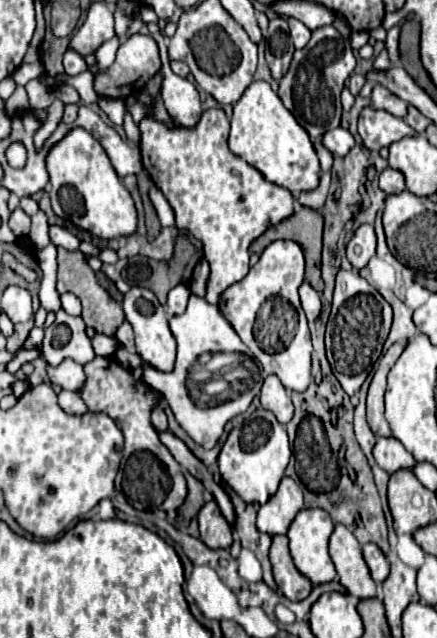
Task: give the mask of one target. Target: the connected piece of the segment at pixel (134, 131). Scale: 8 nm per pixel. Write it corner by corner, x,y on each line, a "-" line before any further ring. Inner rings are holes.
126,111
126,117
124,117
124,131
126,131
126,137
130,143
138,145
138,139
140,139
140,129
138,125
132,121
132,115

